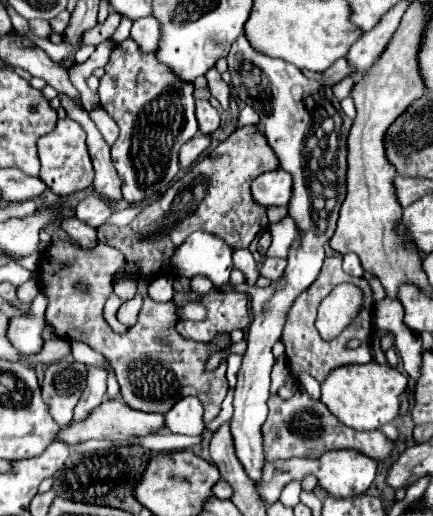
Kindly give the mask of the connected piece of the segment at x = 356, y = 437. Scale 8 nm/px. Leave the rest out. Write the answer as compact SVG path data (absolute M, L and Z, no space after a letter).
M299 388L293 398L283 400L279 396L269 398L269 416L261 428L265 460L291 460L291 458L319 458L323 452L351 448L363 452L373 460L385 460L393 452L393 442L379 430L357 432L341 424L323 402L313 400L305 388Z

